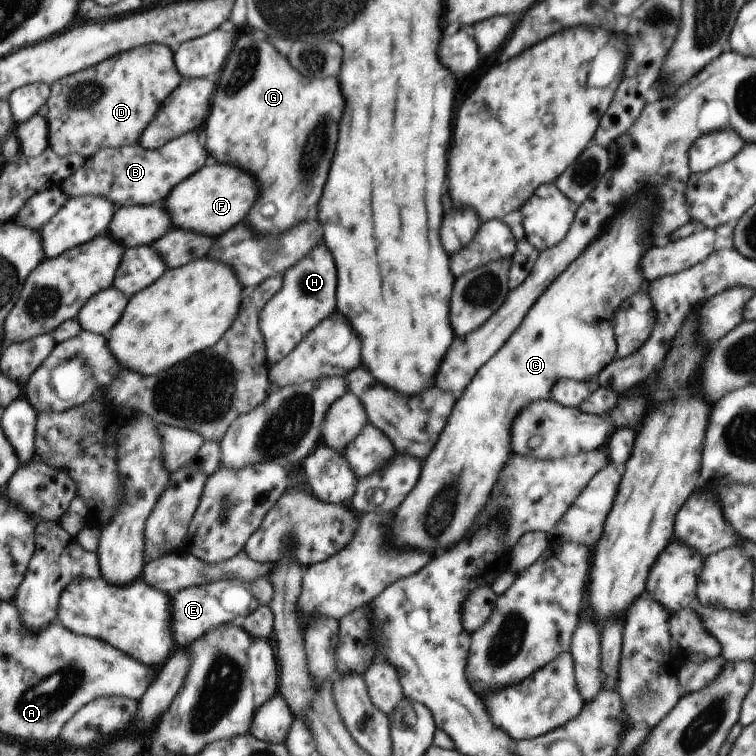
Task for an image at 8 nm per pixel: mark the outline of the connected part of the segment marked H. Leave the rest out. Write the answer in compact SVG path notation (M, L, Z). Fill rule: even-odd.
M324 242L314 245L303 259L285 270L283 286L264 305L259 314L259 327L265 340L269 363L288 356L316 325L337 310L336 266Z

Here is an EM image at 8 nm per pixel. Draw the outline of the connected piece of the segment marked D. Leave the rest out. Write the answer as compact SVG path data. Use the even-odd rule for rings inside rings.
M152 43L112 55L110 58L74 74L58 79L50 85L46 117L49 128L49 147L59 156L80 154L94 157L100 148L120 148L139 142L142 132L152 122L164 99L182 82L174 62L174 51L166 45Z

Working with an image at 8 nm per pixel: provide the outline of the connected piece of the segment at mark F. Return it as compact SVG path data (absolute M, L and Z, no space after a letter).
M212 164L203 166L192 176L180 181L168 193L164 206L170 215L173 228L216 238L245 218L254 200L257 199L256 194L258 190L252 176L234 166Z

